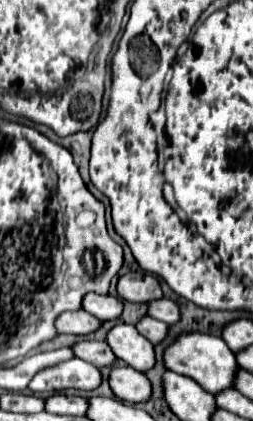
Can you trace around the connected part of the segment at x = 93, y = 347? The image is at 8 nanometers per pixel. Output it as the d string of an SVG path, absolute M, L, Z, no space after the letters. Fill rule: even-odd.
M79 341L73 345L73 351L79 359L83 359L95 367L113 367L117 361L111 347L101 341Z

